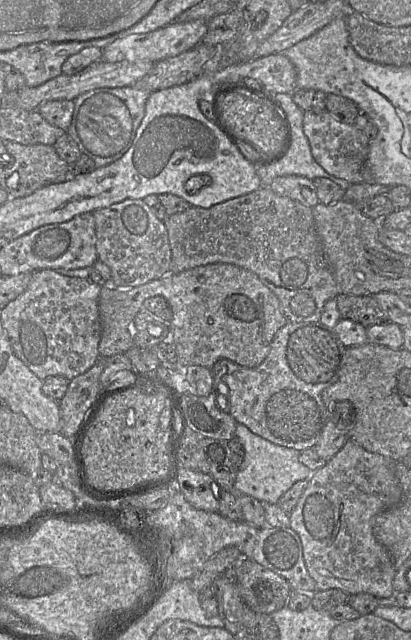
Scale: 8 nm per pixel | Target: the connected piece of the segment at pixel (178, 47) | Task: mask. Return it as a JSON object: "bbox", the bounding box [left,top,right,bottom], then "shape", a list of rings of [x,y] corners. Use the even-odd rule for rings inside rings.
{"bbox":[101,20,208,63],"shape":[[[206,20],[173,21],[157,30],[143,34],[132,34],[114,41],[103,49],[101,59],[111,63],[120,61],[157,63],[163,59],[191,50],[200,44],[207,32],[207,28],[208,21]]]}

